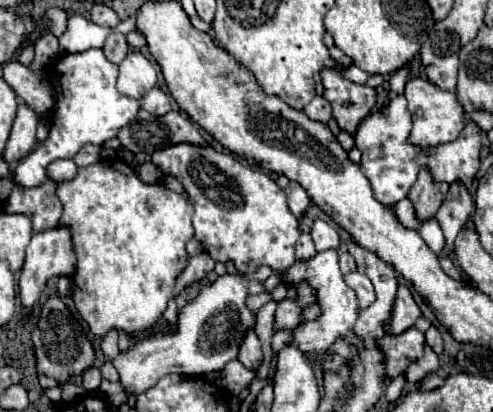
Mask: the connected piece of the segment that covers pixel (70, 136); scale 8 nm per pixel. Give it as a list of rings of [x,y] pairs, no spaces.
[[[90,48],[76,54],[60,56],[52,70],[50,82],[56,90],[56,110],[50,124],[48,138],[38,144],[14,170],[14,182],[20,186],[40,186],[48,180],[46,168],[56,158],[74,158],[86,144],[102,144],[118,134],[118,130],[134,120],[140,104],[116,90],[118,66],[110,62],[102,48]]]

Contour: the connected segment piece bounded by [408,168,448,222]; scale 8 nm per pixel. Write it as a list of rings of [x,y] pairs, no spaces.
[[[422,168],[418,174],[418,180],[414,182],[414,186],[408,192],[408,198],[412,200],[412,204],[416,208],[416,216],[422,222],[422,220],[434,218],[434,214],[438,212],[438,206],[442,204],[446,194],[448,194],[448,184],[436,182],[432,178],[430,170]]]

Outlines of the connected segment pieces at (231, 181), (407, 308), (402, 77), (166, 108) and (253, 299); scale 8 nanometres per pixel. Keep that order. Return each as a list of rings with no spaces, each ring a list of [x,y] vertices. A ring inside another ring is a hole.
[[[178,144],[166,150],[156,150],[152,162],[166,176],[174,176],[194,200],[194,240],[202,242],[204,250],[216,262],[232,260],[240,272],[254,272],[260,266],[270,266],[274,272],[294,264],[294,246],[300,238],[298,220],[286,204],[284,190],[262,170],[244,166],[232,154],[216,152],[210,146]]]
[[[406,286],[398,288],[398,296],[394,302],[394,312],[390,318],[388,334],[402,334],[414,326],[414,322],[422,316],[418,304],[412,298],[412,292]]]
[[[410,64],[398,68],[394,74],[390,74],[390,90],[388,90],[388,100],[384,104],[390,102],[390,98],[396,98],[398,94],[404,92],[404,84],[408,80],[408,72],[410,72]]]
[[[154,86],[154,88],[142,98],[142,108],[148,110],[150,114],[154,114],[154,116],[164,116],[164,114],[168,114],[168,112],[172,110],[170,98],[168,98],[158,86]]]
[[[262,292],[262,294],[256,294],[256,296],[248,296],[248,300],[246,300],[246,304],[250,306],[250,310],[252,312],[258,312],[268,300],[272,300],[272,296],[268,294],[268,292]]]

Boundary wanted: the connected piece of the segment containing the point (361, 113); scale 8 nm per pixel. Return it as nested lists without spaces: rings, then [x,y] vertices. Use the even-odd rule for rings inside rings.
[[[324,68],[320,74],[324,82],[324,98],[332,106],[334,120],[344,132],[356,134],[358,124],[376,106],[376,90],[342,78],[336,68]]]

